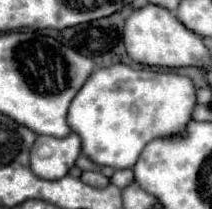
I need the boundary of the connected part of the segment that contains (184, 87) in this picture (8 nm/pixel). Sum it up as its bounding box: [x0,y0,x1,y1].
[68,65,196,169]

